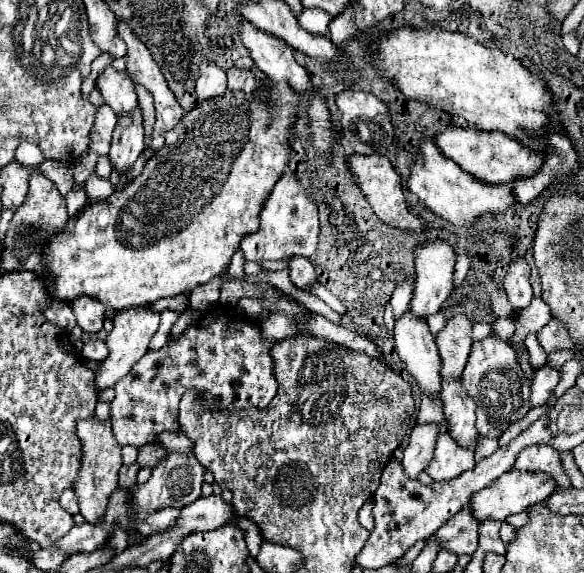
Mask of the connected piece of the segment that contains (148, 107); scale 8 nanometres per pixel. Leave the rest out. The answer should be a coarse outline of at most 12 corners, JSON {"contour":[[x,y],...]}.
{"contour":[[136,85],[138,103],[146,119],[146,143],[154,125],[154,99]]}

